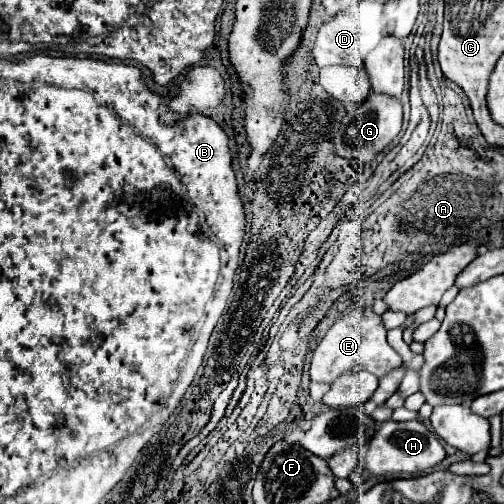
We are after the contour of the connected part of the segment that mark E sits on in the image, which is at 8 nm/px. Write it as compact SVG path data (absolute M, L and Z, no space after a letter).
M372 306L354 308L342 314L326 332L322 342L318 342L312 364L310 364L310 380L312 382L334 382L346 370L362 370L374 374L376 378L384 378L392 370L402 366L402 358L386 340L386 326L382 318L372 310Z

